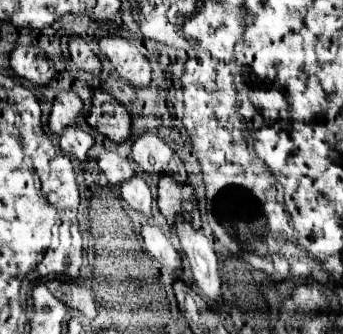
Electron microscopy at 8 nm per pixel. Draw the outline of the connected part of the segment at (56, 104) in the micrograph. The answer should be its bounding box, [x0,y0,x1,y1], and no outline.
[49,91,83,133]

